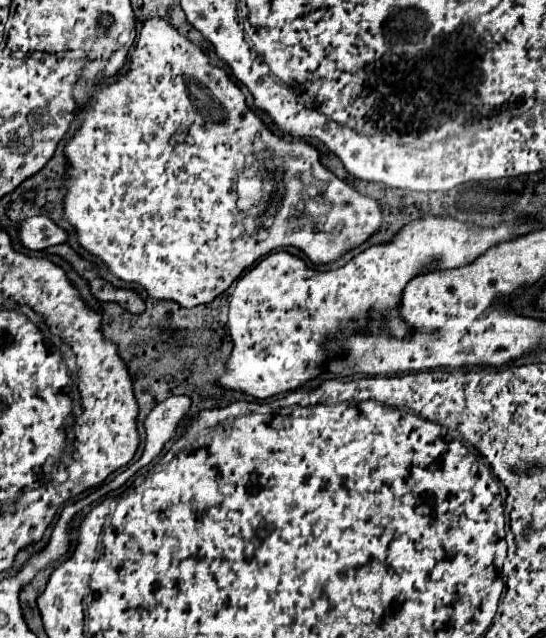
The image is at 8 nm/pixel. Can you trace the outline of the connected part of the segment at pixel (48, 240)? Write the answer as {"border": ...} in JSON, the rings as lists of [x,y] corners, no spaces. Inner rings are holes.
{"border":[[[28,217],[18,223],[18,241],[30,251],[42,251],[66,241],[66,233],[48,217]]]}

